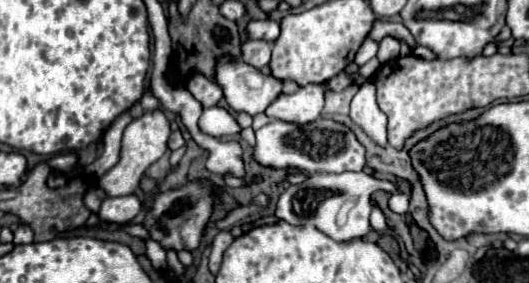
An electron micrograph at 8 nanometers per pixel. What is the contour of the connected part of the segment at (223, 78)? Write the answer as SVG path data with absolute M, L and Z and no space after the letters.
M241 60L219 62L215 82L235 112L247 112L251 116L265 112L265 108L281 94L283 86L281 80L273 78L271 74L265 76Z

